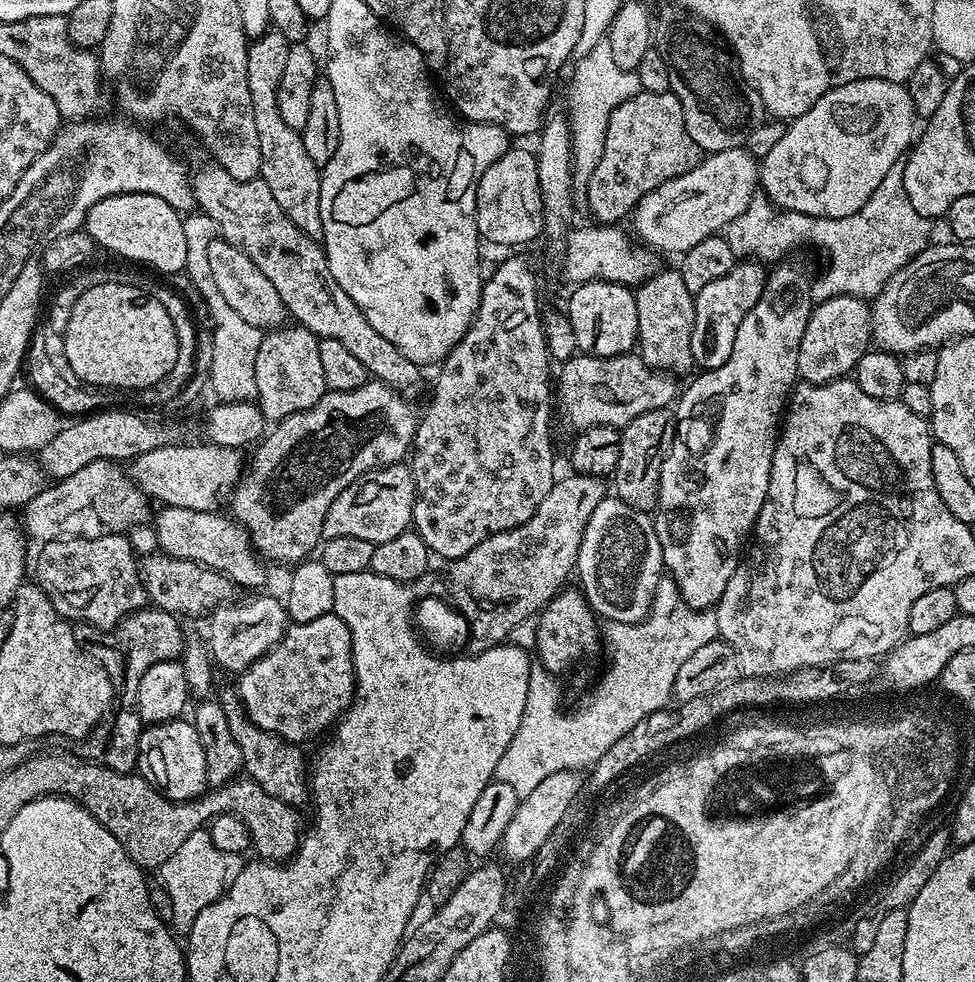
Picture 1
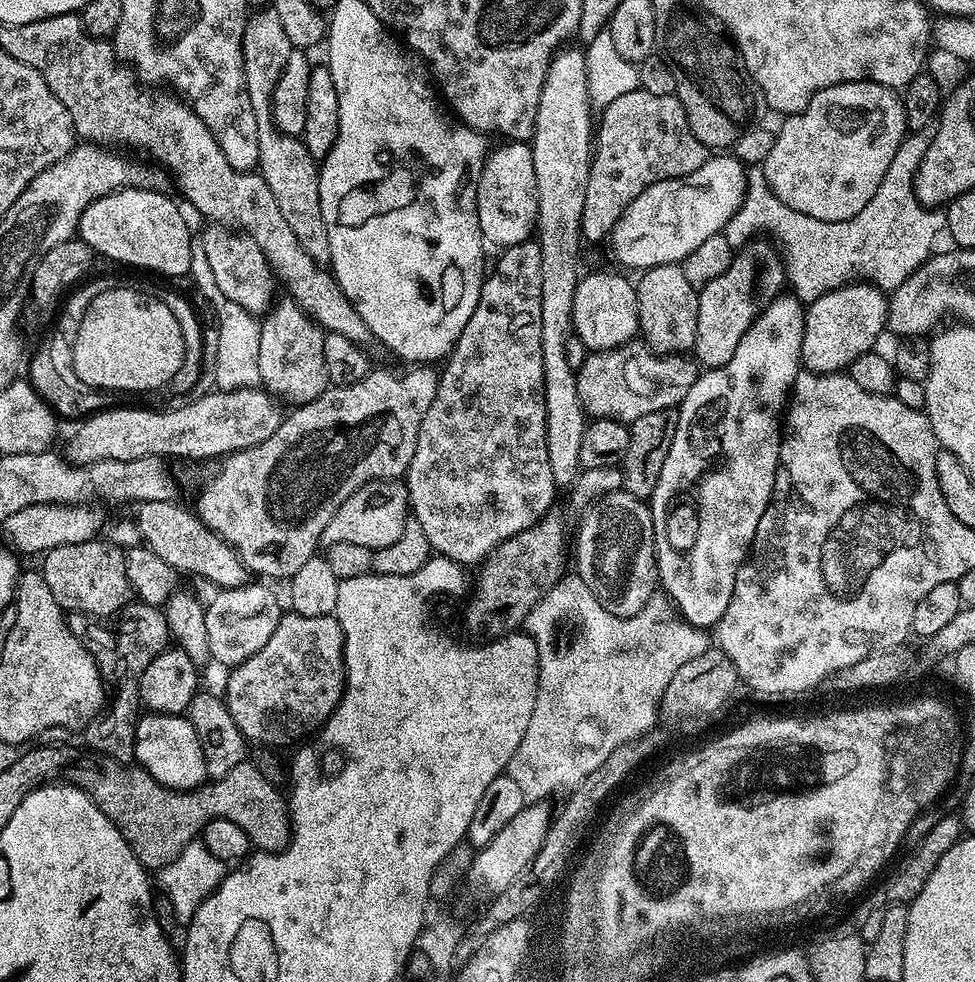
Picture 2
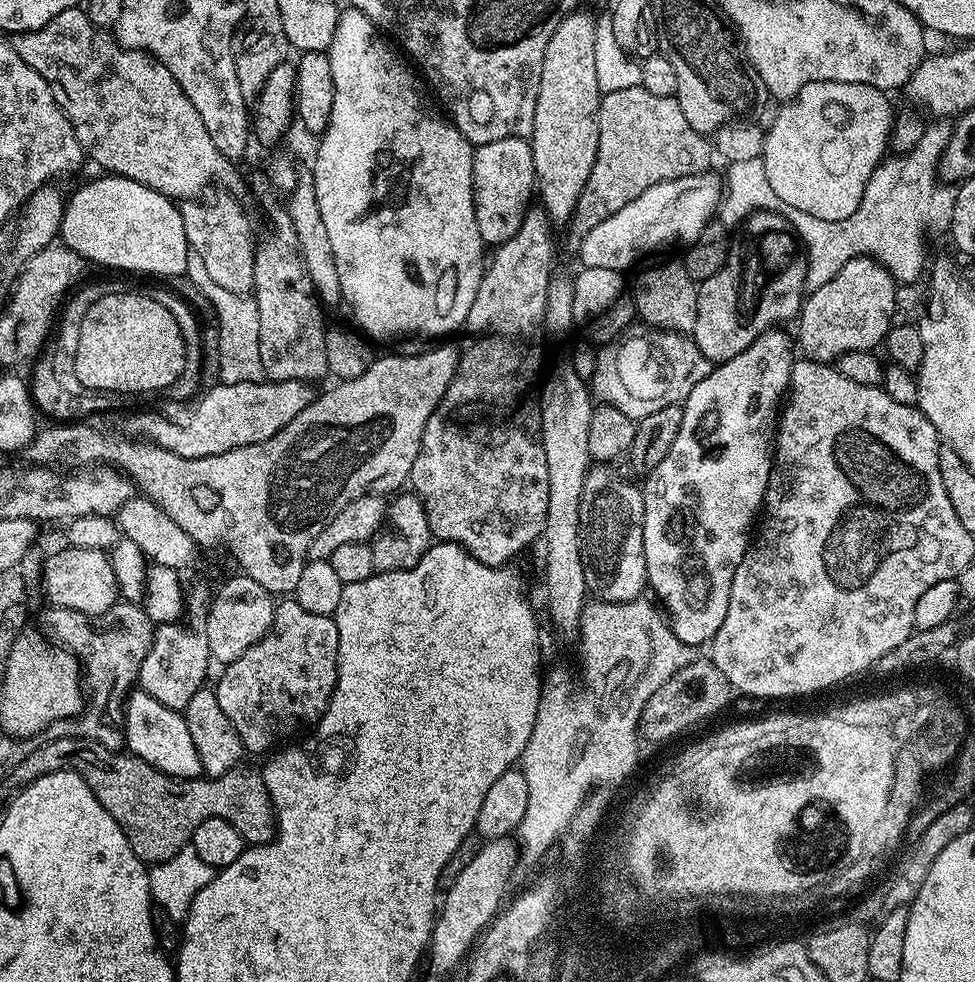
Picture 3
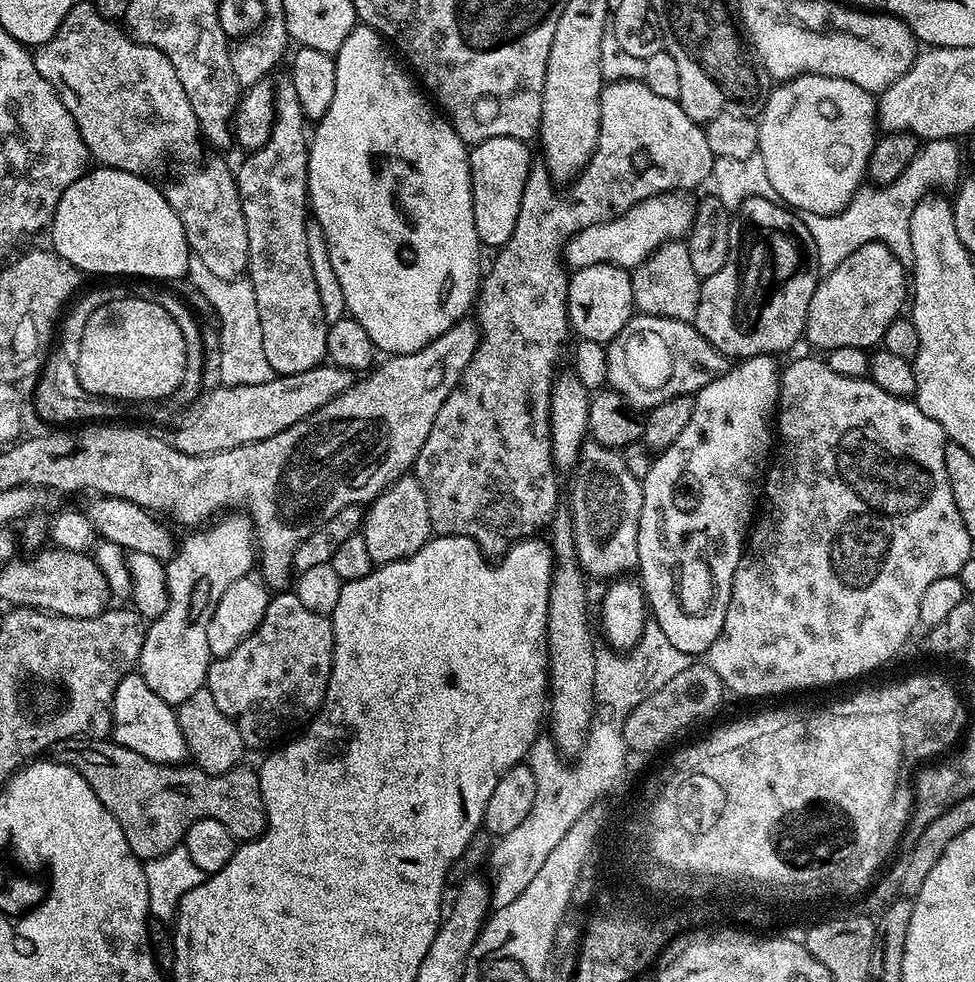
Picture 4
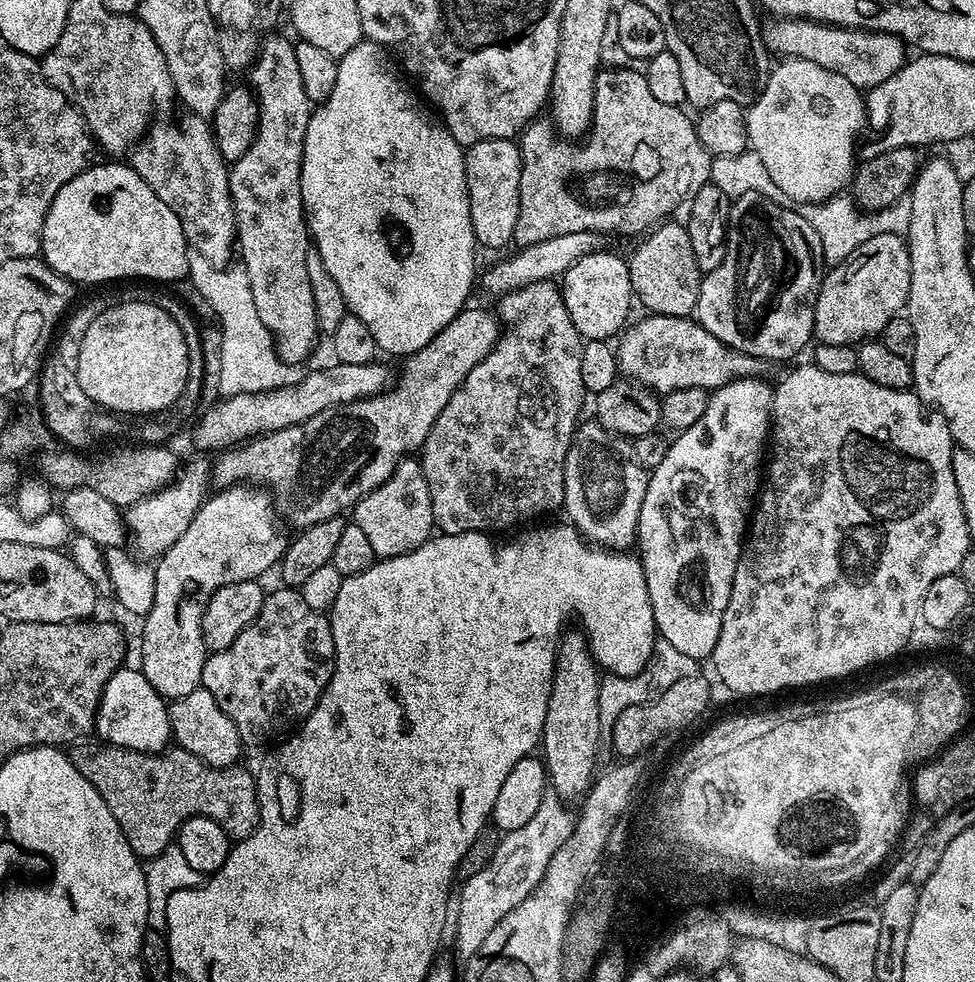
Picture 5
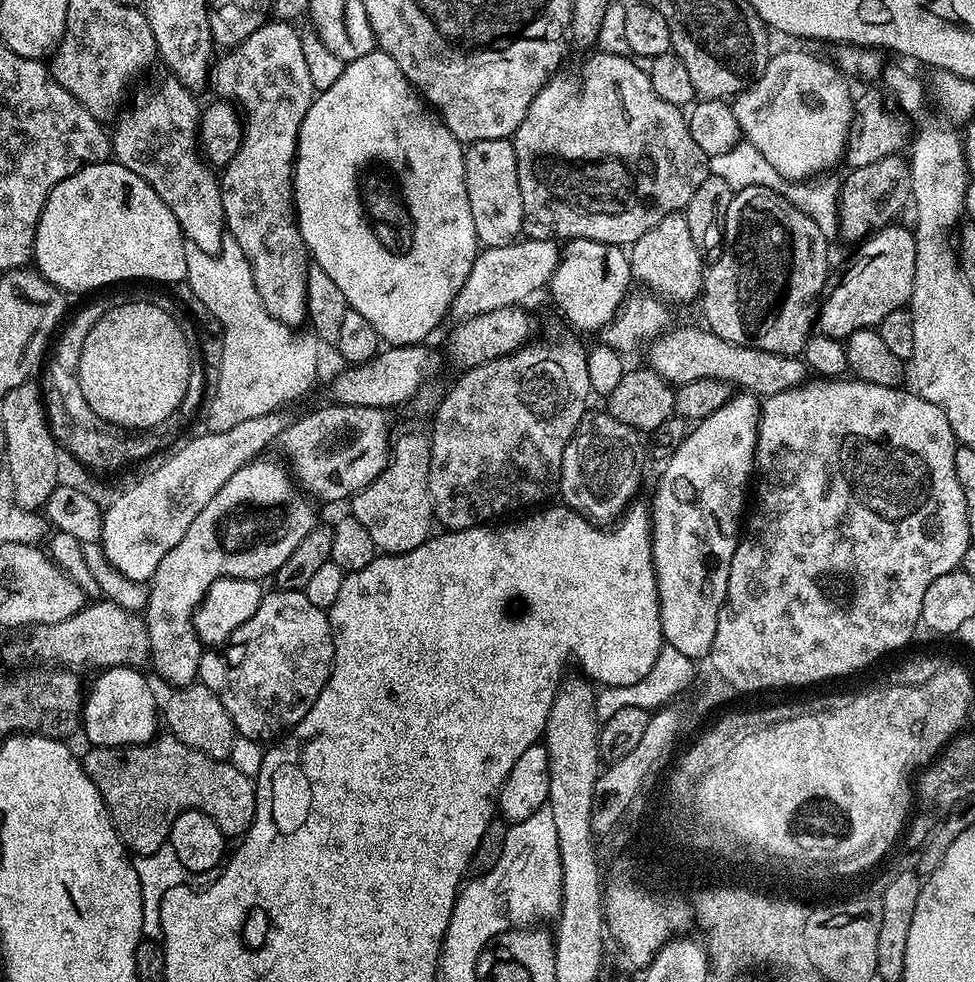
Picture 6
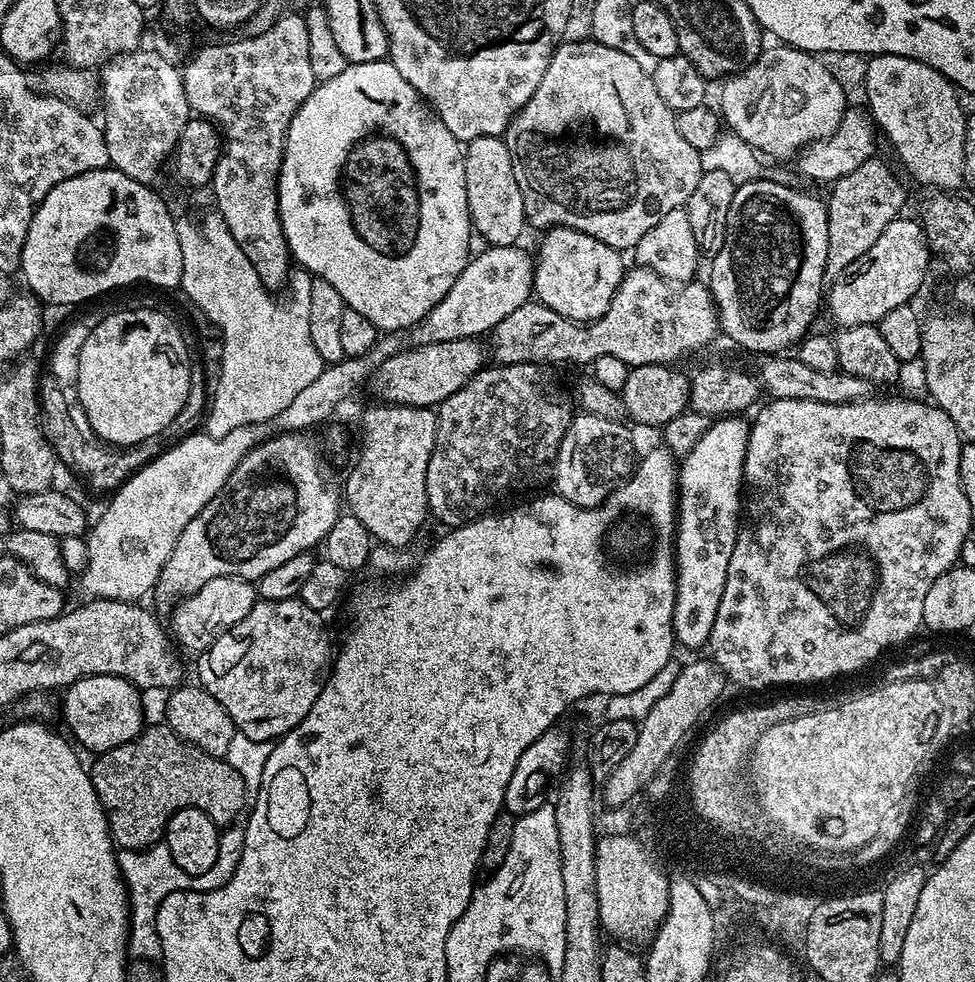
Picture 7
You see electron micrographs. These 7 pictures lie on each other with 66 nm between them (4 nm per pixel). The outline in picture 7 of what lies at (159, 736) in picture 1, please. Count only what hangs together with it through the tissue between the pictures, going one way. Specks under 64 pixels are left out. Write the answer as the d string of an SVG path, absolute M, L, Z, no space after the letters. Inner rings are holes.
M83 676L63 689L62 696L64 720L72 731L71 739L81 749L89 748L92 754L109 752L114 750L114 746L122 746L146 727L144 704L140 701L141 689L128 680L117 676Z

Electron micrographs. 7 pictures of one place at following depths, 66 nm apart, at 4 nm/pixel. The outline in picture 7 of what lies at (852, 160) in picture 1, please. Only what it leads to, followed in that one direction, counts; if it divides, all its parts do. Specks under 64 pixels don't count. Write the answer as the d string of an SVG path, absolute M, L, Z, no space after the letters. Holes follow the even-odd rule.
M775 46L776 48L765 47L757 60L753 64L748 65L747 68L742 69L741 72L736 73L735 76L727 77L723 81L724 84L720 88L720 106L718 105L719 115L722 117L723 123L731 130L736 136L740 136L757 152L768 156L790 156L795 157L801 149L807 147L808 144L814 143L818 139L826 139L830 134L834 134L834 130L838 126L838 122L842 122L844 117L844 110L846 101L844 101L844 88L840 85L840 80L823 64L819 55L803 52L797 48L789 48L787 46Z

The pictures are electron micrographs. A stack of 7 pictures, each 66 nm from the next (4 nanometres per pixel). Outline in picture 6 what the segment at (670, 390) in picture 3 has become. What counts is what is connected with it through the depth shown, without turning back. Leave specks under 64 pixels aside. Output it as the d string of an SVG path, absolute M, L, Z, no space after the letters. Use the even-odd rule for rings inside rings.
M676 326L663 332L647 349L647 367L673 386L700 378L714 378L757 398L782 394L782 390L797 388L809 379L810 369L799 355L787 356L750 346L738 346L734 342L726 342L726 338L718 338L718 334L708 331L707 327L699 327Z

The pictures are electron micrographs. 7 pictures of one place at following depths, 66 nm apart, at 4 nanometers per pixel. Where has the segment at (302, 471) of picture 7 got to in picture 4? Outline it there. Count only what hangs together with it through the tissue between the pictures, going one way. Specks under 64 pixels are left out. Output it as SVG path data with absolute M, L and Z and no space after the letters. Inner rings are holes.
M224 514L213 519L207 526L201 527L193 536L179 541L173 551L171 560L165 567L165 584L168 591L168 605L160 617L153 619L144 629L144 641L140 651L138 675L144 679L146 686L162 698L162 702L170 705L182 704L199 688L208 683L208 666L214 657L210 650L210 642L206 642L206 626L210 626L210 618L214 614L214 606L218 606L218 598L234 586L234 582L245 579L248 572L257 567L258 549L256 534L252 531L252 519L243 514Z

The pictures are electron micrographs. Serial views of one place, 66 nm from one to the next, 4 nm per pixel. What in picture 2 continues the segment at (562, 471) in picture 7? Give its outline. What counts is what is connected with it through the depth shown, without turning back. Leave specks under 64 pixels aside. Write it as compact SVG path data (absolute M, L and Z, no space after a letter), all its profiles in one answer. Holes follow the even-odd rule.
M621 490L591 501L583 512L576 532L575 571L610 614L638 614L658 588L651 507Z

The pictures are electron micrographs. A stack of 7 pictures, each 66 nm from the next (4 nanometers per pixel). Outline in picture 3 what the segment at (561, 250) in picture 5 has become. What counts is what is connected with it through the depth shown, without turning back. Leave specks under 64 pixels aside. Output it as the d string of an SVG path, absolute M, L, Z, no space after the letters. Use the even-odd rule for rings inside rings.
M712 170L699 172L686 178L658 182L658 186L642 190L642 194L638 194L634 202L626 202L626 206L622 206L618 214L610 214L606 222L598 222L594 230L579 237L579 263L585 268L614 270L624 274L627 273L627 268L632 268L635 264L643 265L651 261L651 256L663 248L672 248L675 244L693 244L698 234L713 223L720 207L722 180L714 173Z

